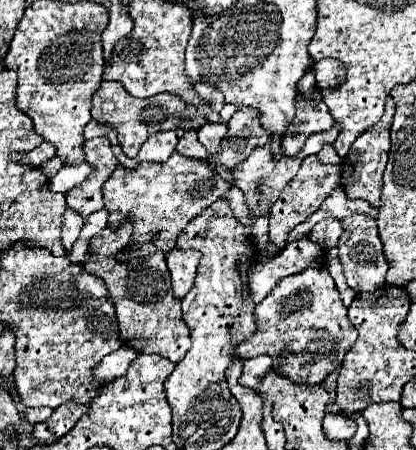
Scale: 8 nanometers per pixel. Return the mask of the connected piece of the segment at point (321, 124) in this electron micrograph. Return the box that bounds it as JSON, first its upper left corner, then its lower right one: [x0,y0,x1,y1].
[283,89,335,155]

